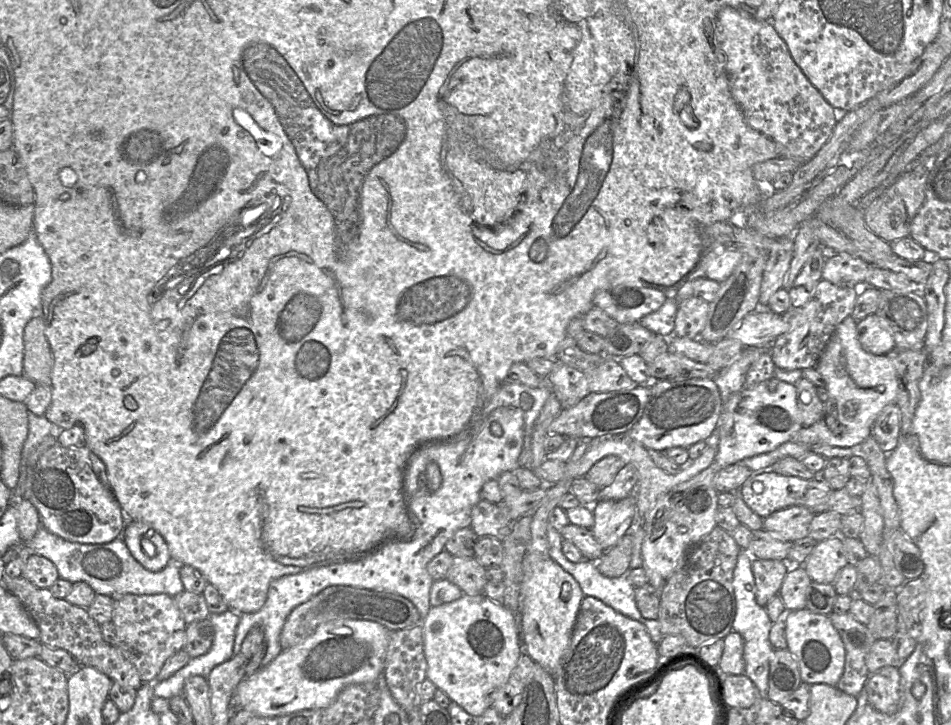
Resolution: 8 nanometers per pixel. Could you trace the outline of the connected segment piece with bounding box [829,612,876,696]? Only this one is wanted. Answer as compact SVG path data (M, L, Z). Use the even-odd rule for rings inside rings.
M832 612L829 618L841 636L845 648L844 671L836 687L846 694L858 696L869 677L866 657L876 639L866 625L856 620L849 612Z

